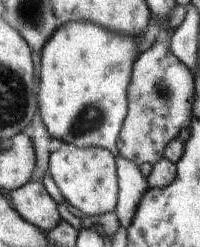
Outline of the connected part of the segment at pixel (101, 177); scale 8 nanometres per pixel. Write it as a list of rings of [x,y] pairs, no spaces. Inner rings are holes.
[[[62,143],[49,156],[49,172],[65,202],[87,216],[102,216],[116,208],[118,177],[115,155],[102,147],[78,148]]]

